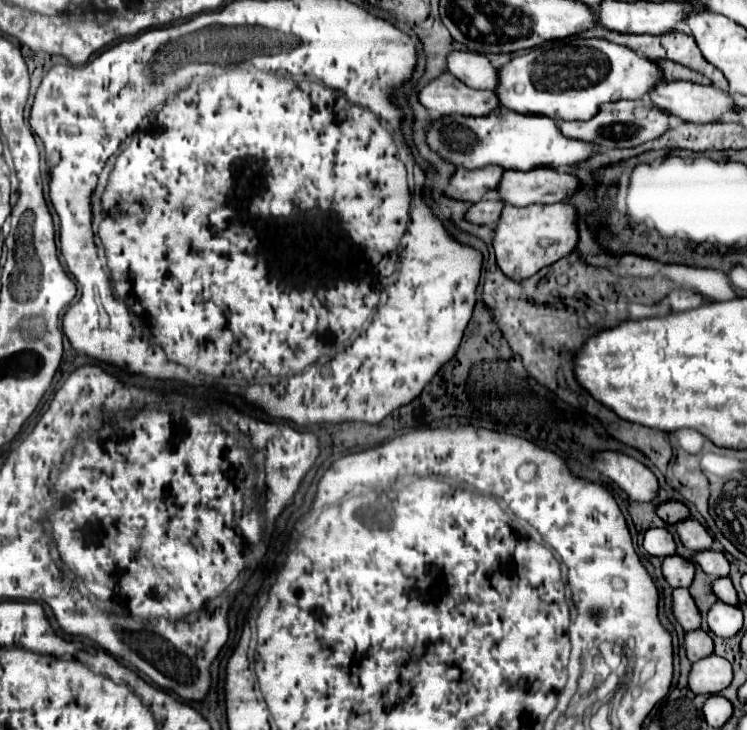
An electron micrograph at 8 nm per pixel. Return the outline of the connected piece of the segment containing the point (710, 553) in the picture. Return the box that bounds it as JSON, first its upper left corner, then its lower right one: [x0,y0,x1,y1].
[696,550,730,578]

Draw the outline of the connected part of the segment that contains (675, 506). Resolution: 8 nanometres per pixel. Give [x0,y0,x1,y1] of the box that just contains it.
[658,502,690,524]

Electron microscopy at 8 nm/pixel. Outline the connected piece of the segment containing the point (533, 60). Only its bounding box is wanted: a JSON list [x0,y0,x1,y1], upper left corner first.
[496,36,662,120]

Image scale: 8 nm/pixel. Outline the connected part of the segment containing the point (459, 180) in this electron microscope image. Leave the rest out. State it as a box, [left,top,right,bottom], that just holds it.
[446,166,502,202]

